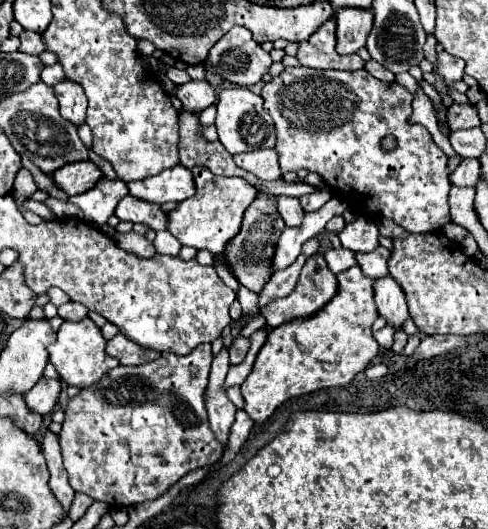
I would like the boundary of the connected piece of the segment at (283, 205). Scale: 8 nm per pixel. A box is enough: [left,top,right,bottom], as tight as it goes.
[271,195,305,227]

